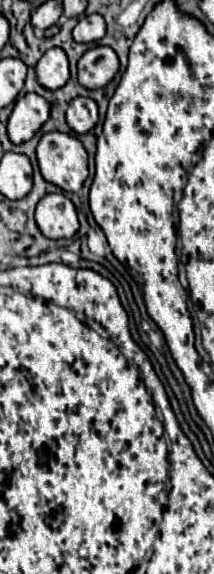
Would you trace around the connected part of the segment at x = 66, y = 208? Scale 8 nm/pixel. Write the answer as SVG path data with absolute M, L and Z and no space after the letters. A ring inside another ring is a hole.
M63 193L45 195L37 203L35 219L37 219L37 225L39 225L41 233L49 239L73 237L79 229L75 205Z

